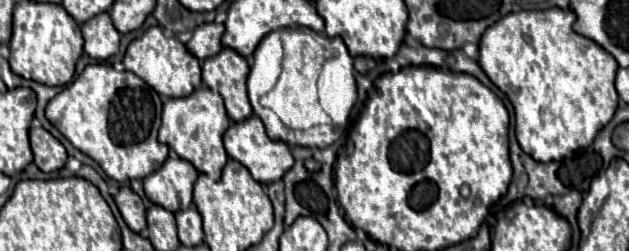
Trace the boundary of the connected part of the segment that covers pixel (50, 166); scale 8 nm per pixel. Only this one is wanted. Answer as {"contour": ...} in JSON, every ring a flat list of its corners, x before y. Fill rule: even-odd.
{"contour":[[44,127,30,129,30,147,34,153,34,163,40,171,50,173,50,171,58,171,64,167,66,157,68,157,66,149]]}

